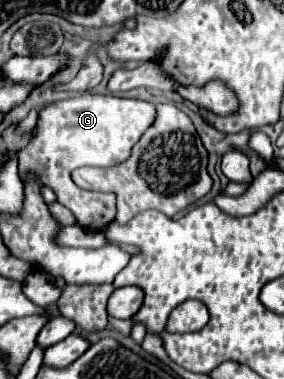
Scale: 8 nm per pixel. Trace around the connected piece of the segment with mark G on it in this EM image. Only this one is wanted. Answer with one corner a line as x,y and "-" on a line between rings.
84,93
80,97
72,97
72,99
62,99
62,101
50,103
50,105
42,107
38,111
34,137
18,153
20,171
26,173
26,169
28,169
28,173
38,175
40,181
56,193
58,203
62,203
64,207
68,207
76,215
78,225
82,225
82,227
88,225
90,229
104,229
110,221
114,221
114,215
116,215
116,197
114,197
114,193
84,191
72,181
70,173
74,169
86,167
86,165
110,167
110,165
118,165
118,163
126,161
130,157
130,151
132,151
134,143
144,135
144,131
154,123
154,119
156,119
156,109
154,109
152,103
138,101
138,99
122,99
122,97
114,97
114,95

